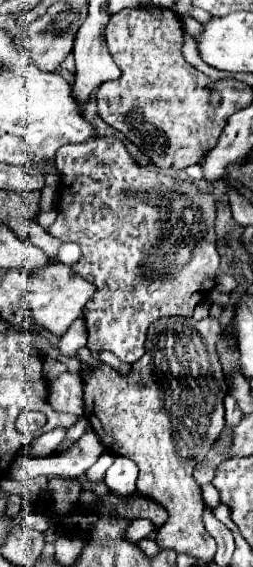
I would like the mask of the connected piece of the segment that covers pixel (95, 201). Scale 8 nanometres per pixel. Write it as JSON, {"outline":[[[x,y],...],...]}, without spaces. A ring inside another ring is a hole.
{"outline":[[[113,137],[91,139],[91,143],[71,149],[73,151],[63,151],[63,161],[57,161],[59,171],[81,175],[63,175],[63,181],[59,183],[61,197],[55,207],[59,215],[55,225],[47,231],[61,241],[81,245],[83,255],[71,269],[97,287],[97,293],[83,311],[89,333],[87,347],[91,351],[113,351],[125,363],[135,363],[143,355],[145,333],[151,321],[165,315],[191,317],[195,305],[215,287],[215,273],[219,267],[213,229],[215,199],[201,193],[191,181],[179,181],[139,167],[123,143]],[[77,161],[95,161],[97,165],[77,165]],[[185,243],[191,243],[191,261],[179,259],[185,255]]]}

